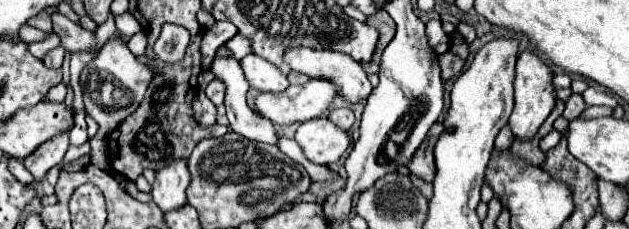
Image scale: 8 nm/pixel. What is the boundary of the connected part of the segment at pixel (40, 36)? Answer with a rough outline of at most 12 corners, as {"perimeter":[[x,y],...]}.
{"perimeter":[[28,24],[18,31],[19,39],[27,43],[42,41],[48,33]]}

